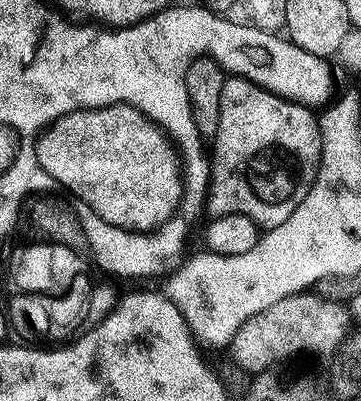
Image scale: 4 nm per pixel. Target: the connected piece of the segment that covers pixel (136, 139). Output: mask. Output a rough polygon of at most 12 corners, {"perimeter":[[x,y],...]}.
{"perimeter":[[127,103],[38,136],[39,170],[109,225],[159,229],[181,165]]}

